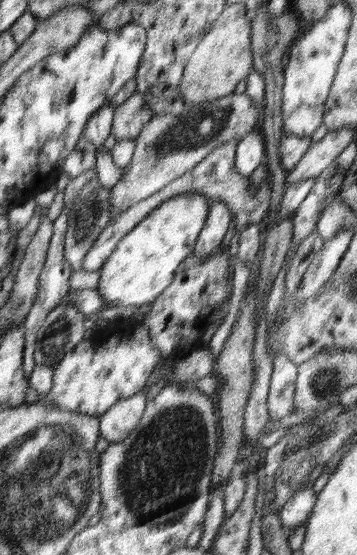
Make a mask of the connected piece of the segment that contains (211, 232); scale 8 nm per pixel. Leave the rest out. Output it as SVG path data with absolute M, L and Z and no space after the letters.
M222 200L209 201L208 216L193 248L193 255L199 258L211 256L213 250L221 246L232 218L233 214Z

